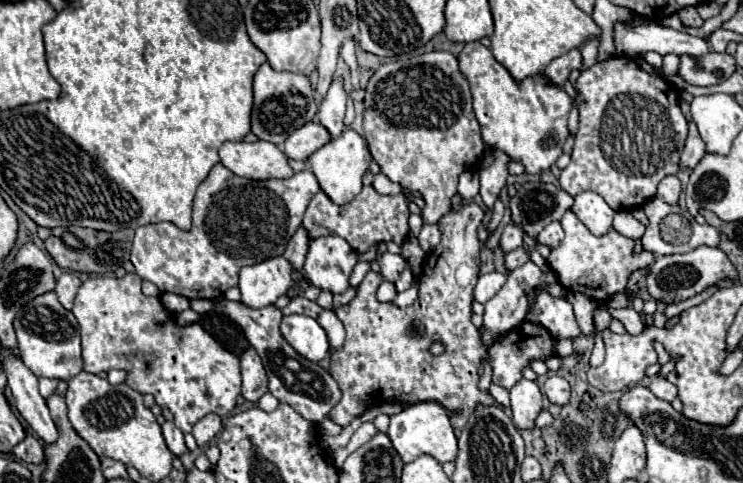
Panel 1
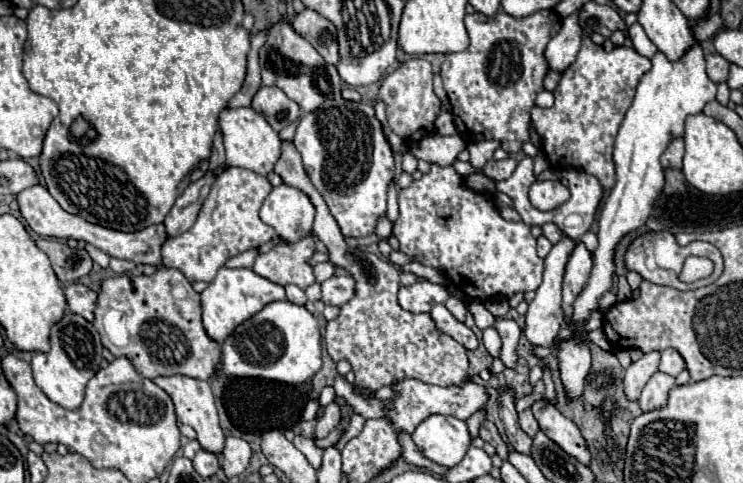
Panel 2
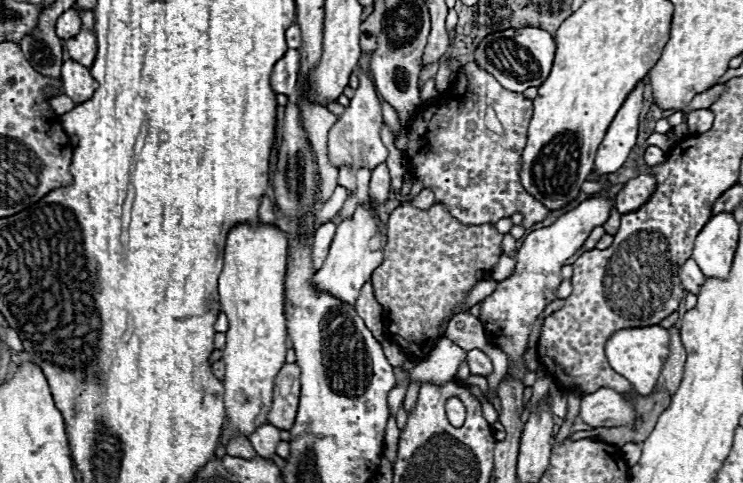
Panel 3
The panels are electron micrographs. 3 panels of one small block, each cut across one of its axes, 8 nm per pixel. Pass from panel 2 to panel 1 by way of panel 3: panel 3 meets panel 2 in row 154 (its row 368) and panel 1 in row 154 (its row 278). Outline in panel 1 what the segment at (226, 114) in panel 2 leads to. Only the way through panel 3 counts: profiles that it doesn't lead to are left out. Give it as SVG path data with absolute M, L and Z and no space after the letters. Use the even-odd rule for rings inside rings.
M224 142L218 154L220 162L242 178L270 180L290 178L294 174L286 154L272 142Z

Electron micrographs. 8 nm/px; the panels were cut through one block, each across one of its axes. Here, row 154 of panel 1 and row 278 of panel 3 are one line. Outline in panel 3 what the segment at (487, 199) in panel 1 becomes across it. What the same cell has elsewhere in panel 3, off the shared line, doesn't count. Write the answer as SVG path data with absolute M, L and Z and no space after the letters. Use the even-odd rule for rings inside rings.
M500 256L498 258L498 264L490 270L490 276L494 278L494 280L506 280L512 272L514 272L514 266L516 266L516 258L510 258L510 256Z

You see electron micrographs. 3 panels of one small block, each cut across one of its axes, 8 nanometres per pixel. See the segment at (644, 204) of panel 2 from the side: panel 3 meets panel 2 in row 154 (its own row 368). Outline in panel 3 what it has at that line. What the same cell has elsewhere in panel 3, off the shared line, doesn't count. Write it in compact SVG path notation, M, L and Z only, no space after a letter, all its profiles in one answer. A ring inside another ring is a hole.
M658 324L646 328L622 328L606 340L606 358L618 374L630 380L638 394L646 396L656 388L662 364L668 358L668 340L670 340L668 330Z

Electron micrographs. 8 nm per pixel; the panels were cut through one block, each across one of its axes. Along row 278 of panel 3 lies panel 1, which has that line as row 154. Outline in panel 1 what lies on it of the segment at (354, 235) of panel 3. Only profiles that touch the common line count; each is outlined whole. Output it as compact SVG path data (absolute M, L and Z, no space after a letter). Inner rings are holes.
M346 128L336 140L330 140L324 148L314 152L314 156L308 158L308 166L318 178L320 190L326 192L334 204L348 204L362 190L362 176L368 170L370 160L372 158L366 140L358 132Z

